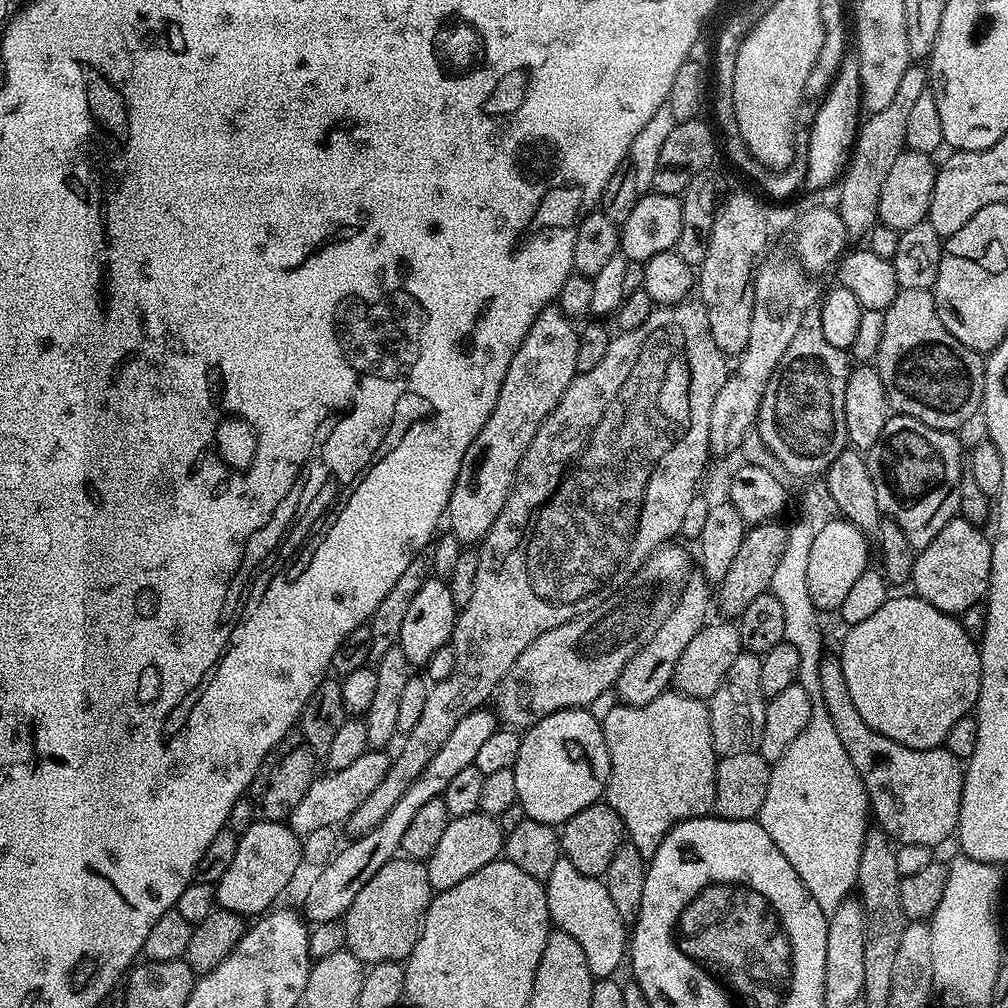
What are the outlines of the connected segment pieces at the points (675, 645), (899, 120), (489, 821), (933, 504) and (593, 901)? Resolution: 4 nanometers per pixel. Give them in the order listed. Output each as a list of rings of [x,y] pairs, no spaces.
[[[689,575],[676,597],[675,604],[668,611],[668,617],[660,623],[656,633],[626,662],[622,674],[614,685],[617,697],[625,705],[634,708],[646,706],[646,702],[654,702],[654,698],[669,691],[672,674],[676,669],[678,658],[682,656],[682,650],[686,650],[686,645],[694,639],[694,634],[702,631],[709,619],[710,588],[708,592],[708,587],[710,587],[709,581],[703,575]]]
[[[909,66],[906,74],[902,74],[902,82],[898,85],[898,91],[894,93],[890,106],[865,115],[859,125],[855,144],[852,146],[851,155],[838,184],[838,187],[840,186],[838,211],[842,218],[842,226],[848,228],[849,237],[867,237],[878,223],[880,215],[878,198],[882,194],[882,185],[886,183],[890,166],[894,166],[894,158],[898,158],[898,154],[905,151],[906,121],[910,109],[914,107],[914,98],[920,97],[930,88],[929,73],[925,69],[923,72],[920,68],[923,67]]]
[[[471,812],[465,816],[451,817],[438,846],[434,846],[434,854],[430,854],[426,861],[428,881],[433,893],[450,890],[450,886],[470,878],[474,870],[482,870],[482,866],[497,860],[504,850],[505,835],[500,828],[499,819],[487,816],[485,812]]]
[[[899,414],[889,415],[886,426],[882,426],[882,434],[878,438],[878,442],[874,442],[872,448],[867,449],[866,459],[868,462],[868,469],[870,470],[870,478],[874,478],[874,490],[878,493],[878,506],[881,513],[887,519],[898,522],[898,526],[902,526],[902,530],[906,534],[906,538],[910,542],[910,546],[914,549],[922,549],[930,546],[930,542],[934,542],[934,538],[938,534],[938,530],[942,530],[942,526],[946,526],[946,522],[957,519],[960,511],[960,482],[962,479],[962,452],[960,456],[960,440],[959,435],[952,432],[943,432],[937,428],[926,426],[922,422],[918,422],[909,416],[902,416]]]
[[[564,855],[554,862],[550,878],[544,884],[544,893],[548,903],[548,919],[559,931],[570,934],[586,954],[593,977],[612,978],[617,975],[620,963],[625,963],[630,948],[630,932],[624,923],[618,906],[610,899],[610,890],[606,890],[603,879],[587,876],[574,870],[574,862]]]

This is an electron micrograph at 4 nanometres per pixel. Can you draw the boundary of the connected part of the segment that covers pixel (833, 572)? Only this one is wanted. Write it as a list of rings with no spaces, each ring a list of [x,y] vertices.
[[[829,519],[818,530],[814,546],[810,546],[810,562],[806,565],[806,590],[810,594],[810,602],[814,602],[814,606],[824,614],[839,610],[856,579],[870,566],[869,537],[863,536],[849,520],[835,519]]]

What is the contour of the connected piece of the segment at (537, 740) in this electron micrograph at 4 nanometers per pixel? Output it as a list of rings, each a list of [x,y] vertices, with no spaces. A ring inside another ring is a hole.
[[[567,708],[542,718],[542,722],[532,725],[521,735],[518,758],[511,770],[518,785],[516,798],[525,817],[543,824],[563,826],[578,814],[578,810],[586,810],[586,806],[597,803],[604,796],[610,774],[610,754],[601,721],[583,708]]]

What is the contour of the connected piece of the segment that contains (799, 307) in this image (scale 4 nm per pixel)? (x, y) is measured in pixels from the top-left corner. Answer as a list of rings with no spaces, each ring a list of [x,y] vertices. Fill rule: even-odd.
[[[795,263],[767,264],[756,273],[754,314],[750,318],[750,342],[746,342],[743,352],[735,361],[728,381],[718,390],[714,406],[710,406],[708,451],[713,457],[735,453],[753,431],[760,415],[764,391],[770,387],[775,377],[778,362],[782,362],[786,346],[790,346],[794,334],[798,334],[802,318],[813,311],[818,300],[815,286],[806,280],[808,278],[801,267]]]

